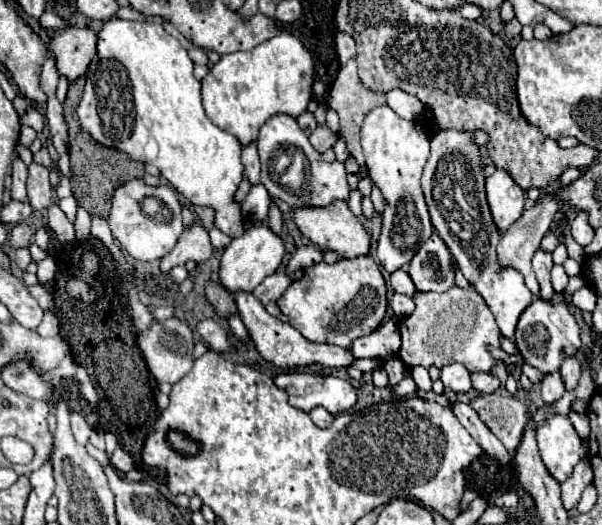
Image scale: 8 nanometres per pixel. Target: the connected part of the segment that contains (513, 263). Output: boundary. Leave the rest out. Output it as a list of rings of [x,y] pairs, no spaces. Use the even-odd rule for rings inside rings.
[[[543,195],[531,209],[523,211],[523,215],[501,235],[501,241],[497,245],[497,255],[499,255],[499,265],[501,267],[515,267],[523,273],[525,277],[525,283],[527,287],[531,289],[531,293],[535,297],[539,297],[539,287],[537,287],[537,277],[533,273],[533,267],[531,267],[531,257],[535,253],[535,249],[539,247],[542,238],[549,231],[551,227],[551,221],[553,221],[553,215],[557,213],[559,209],[559,201],[553,197],[553,195]]]

